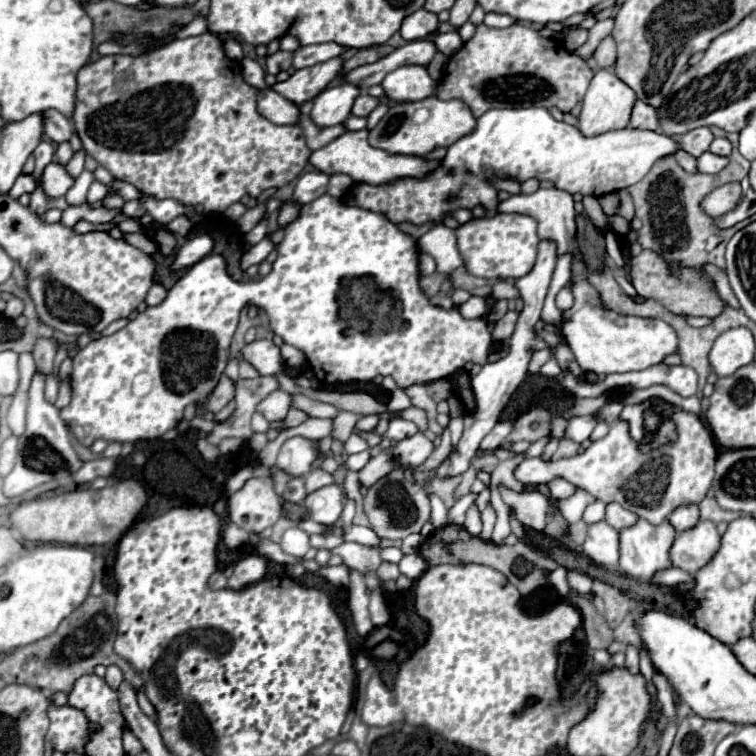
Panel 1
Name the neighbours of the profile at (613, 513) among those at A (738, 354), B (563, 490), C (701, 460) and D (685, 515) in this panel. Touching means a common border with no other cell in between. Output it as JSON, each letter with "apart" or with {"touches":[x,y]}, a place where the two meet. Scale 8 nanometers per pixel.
{"A":"apart","B":"apart","C":{"touches":[624,508]},"D":"apart"}

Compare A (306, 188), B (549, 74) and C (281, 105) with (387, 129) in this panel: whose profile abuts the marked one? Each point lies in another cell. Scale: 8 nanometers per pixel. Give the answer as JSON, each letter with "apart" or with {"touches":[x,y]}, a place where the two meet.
{"A":"apart","B":{"touches":[459,100]},"C":"apart"}

